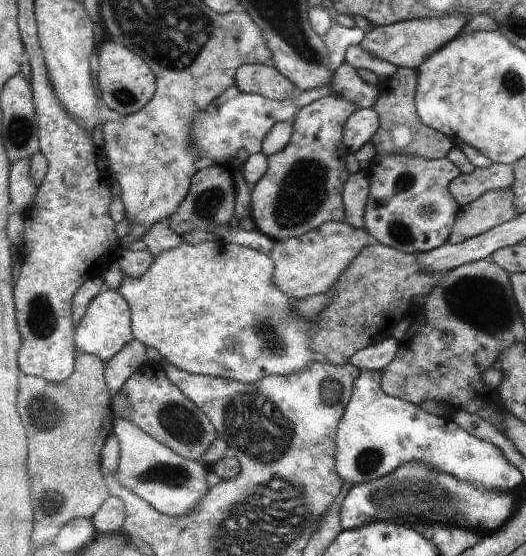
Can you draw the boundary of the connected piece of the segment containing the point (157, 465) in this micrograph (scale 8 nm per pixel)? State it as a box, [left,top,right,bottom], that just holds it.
[113,417,208,517]

